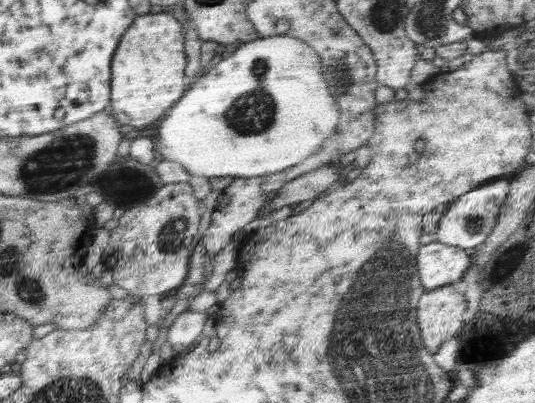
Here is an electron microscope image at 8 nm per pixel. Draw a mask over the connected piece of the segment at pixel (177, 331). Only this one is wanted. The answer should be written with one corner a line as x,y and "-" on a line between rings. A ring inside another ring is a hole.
189,309
180,313
168,328
166,342
173,346
176,352
187,349
201,337
207,318
206,313

